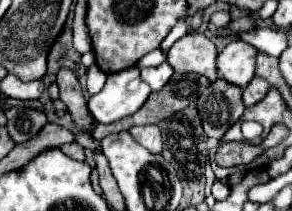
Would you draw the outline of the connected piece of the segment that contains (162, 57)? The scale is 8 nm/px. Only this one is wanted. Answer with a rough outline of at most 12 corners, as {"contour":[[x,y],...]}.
{"contour":[[158,48],[142,57],[139,69],[156,67],[167,55]]}

